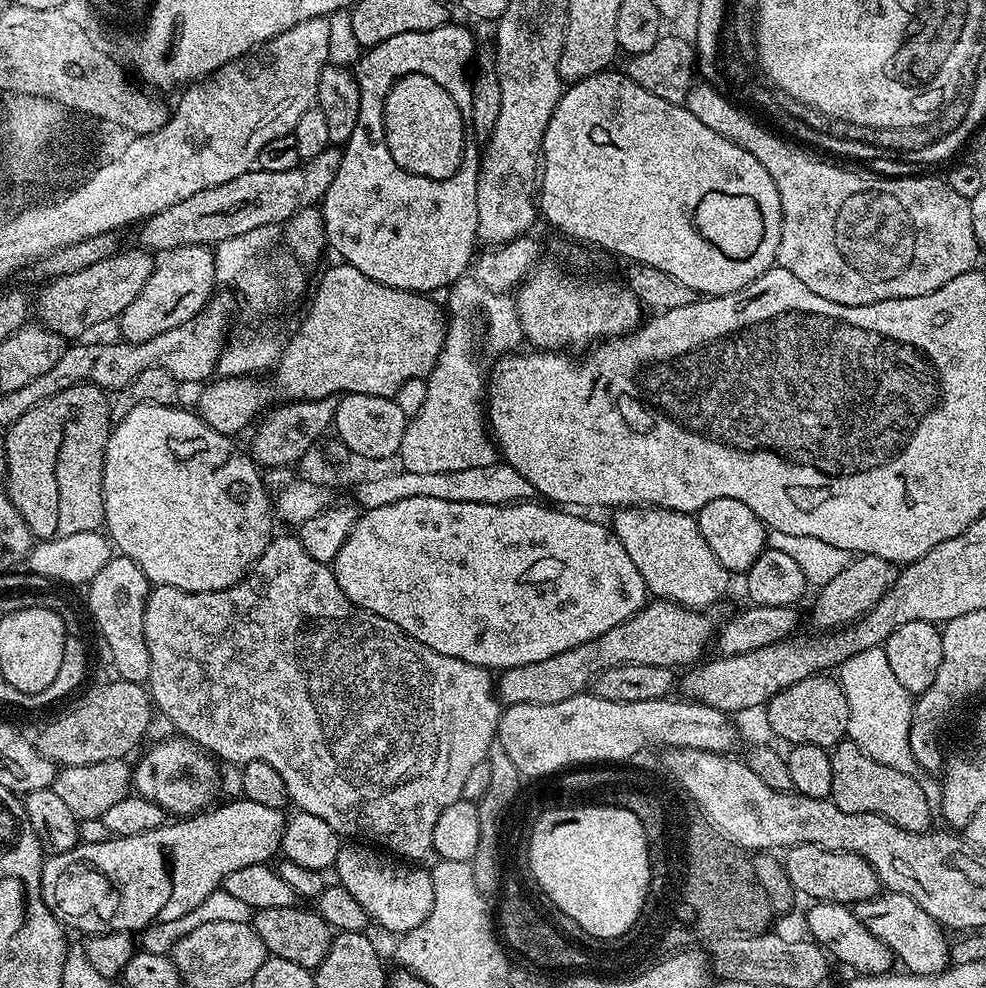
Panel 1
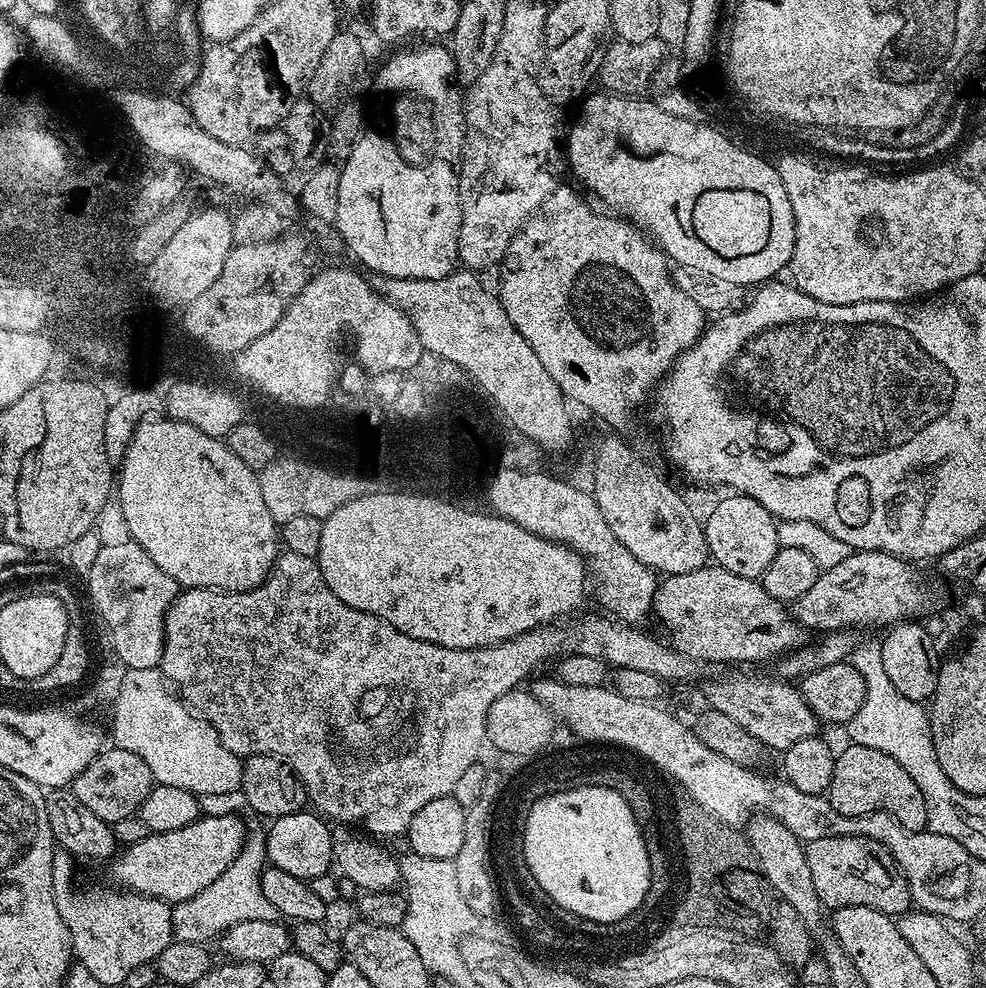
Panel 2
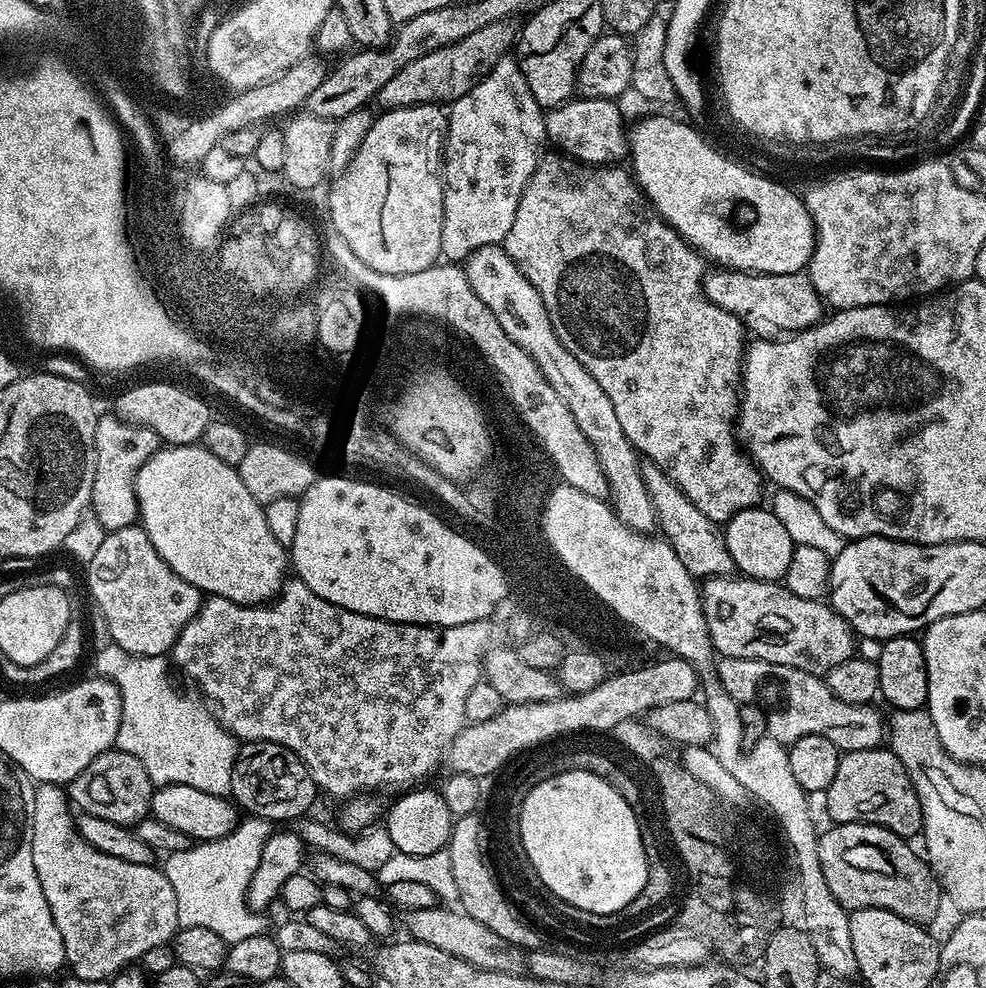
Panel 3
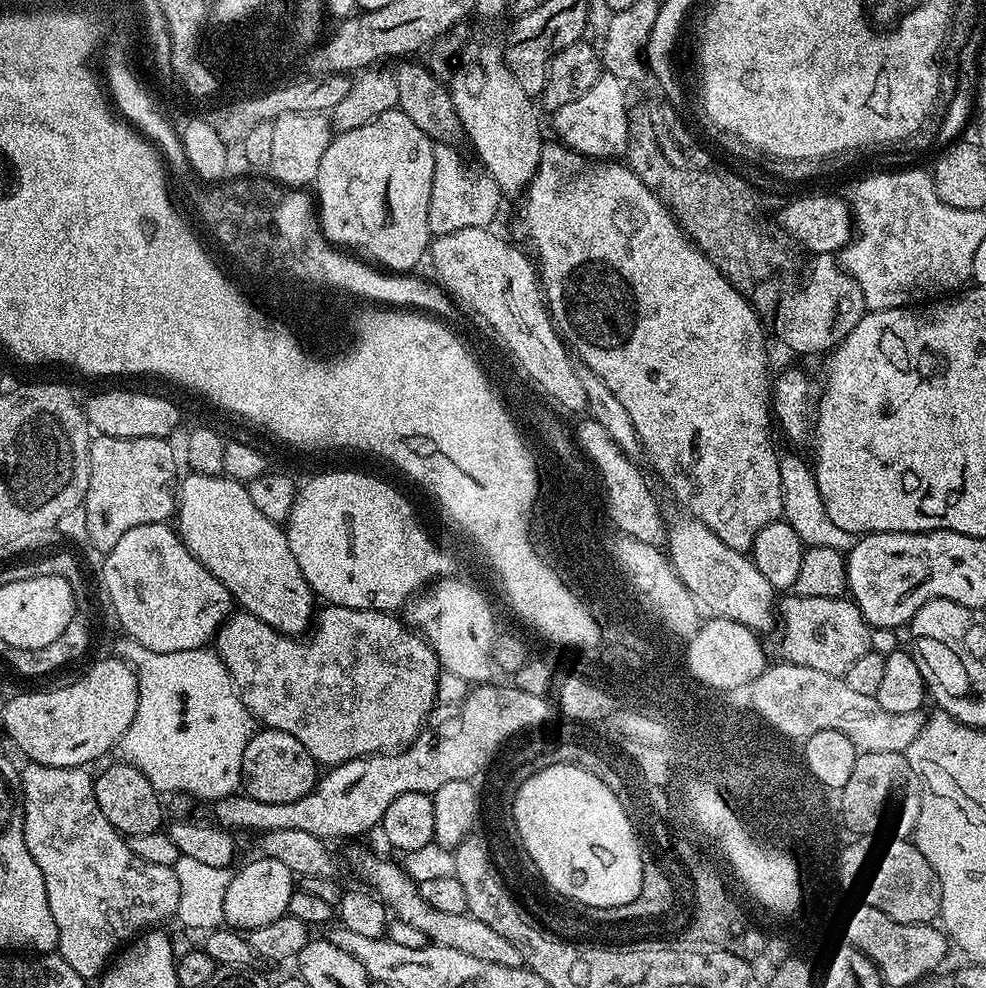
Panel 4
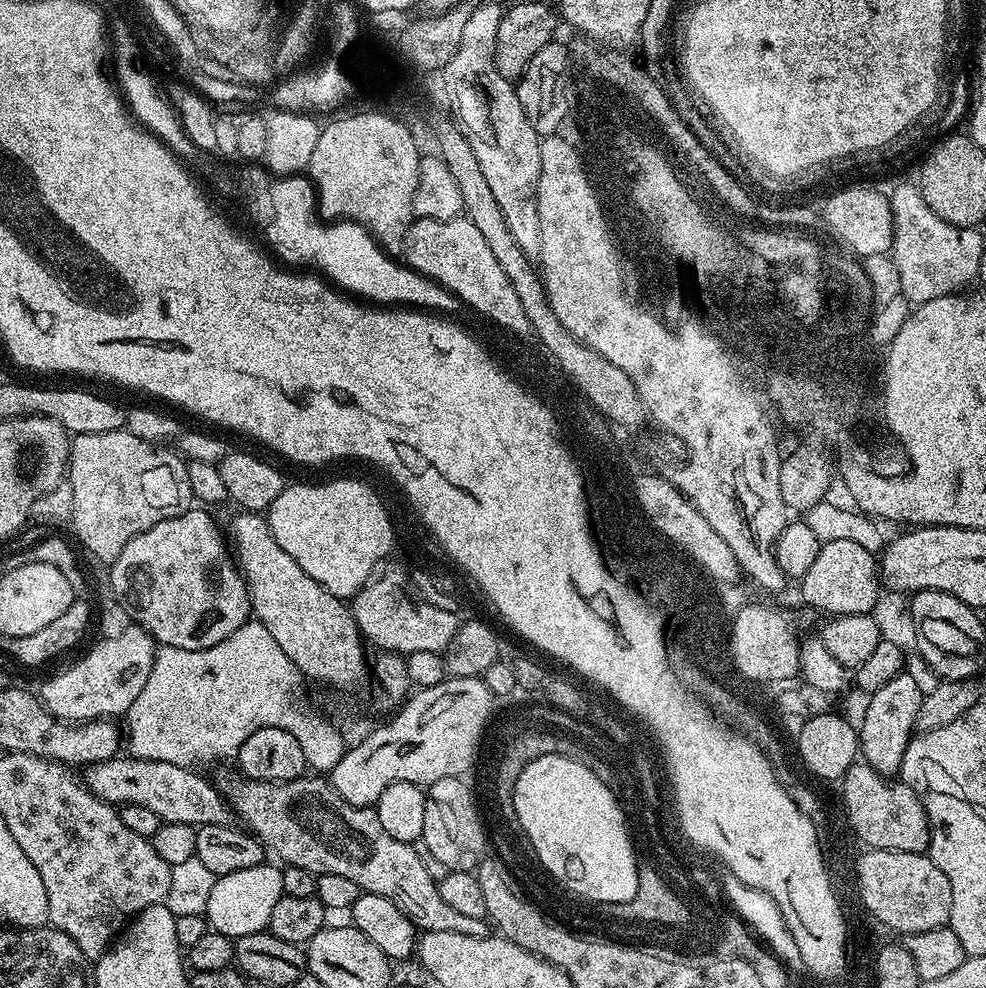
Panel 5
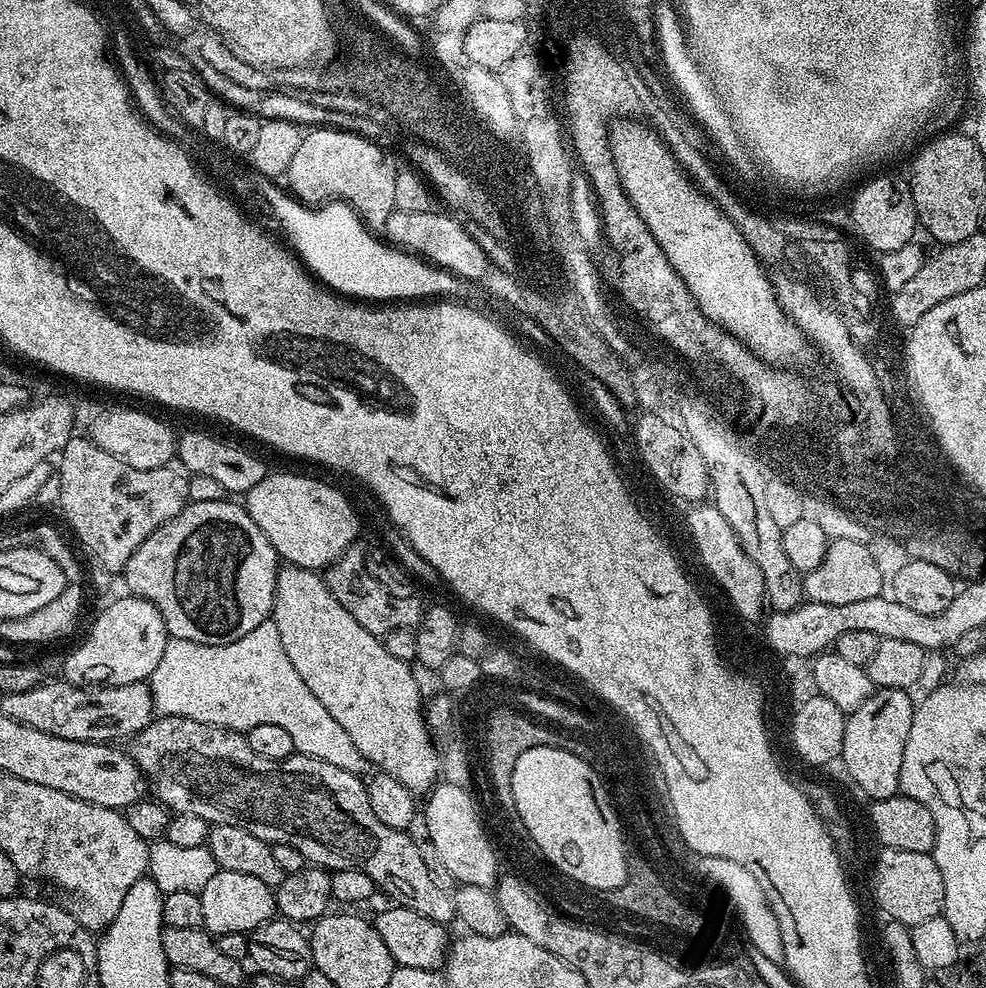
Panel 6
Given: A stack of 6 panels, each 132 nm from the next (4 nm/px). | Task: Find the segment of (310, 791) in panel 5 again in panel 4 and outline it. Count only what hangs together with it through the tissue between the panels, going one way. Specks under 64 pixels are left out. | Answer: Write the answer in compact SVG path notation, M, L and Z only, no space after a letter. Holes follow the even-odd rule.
M352 848L348 852L348 864L365 880L367 887L384 901L385 908L395 919L410 922L433 944L441 944L450 950L462 950L462 954L471 954L473 958L482 958L482 962L494 962L494 966L507 968L525 967L520 951L497 934L486 922L478 922L478 918L462 914L445 914L442 910L434 910L422 898L419 883L407 875L399 863L387 860L384 856L375 856L364 848Z

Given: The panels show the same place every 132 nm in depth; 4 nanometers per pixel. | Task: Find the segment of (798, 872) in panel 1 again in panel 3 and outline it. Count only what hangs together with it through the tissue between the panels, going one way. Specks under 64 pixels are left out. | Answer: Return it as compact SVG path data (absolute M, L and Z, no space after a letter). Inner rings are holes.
M832 824L819 833L818 862L822 862L822 874L826 874L826 886L838 898L845 910L854 908L881 908L898 914L915 924L931 925L931 920L940 912L942 889L939 879L927 859L911 848L903 836L894 834L877 824Z

